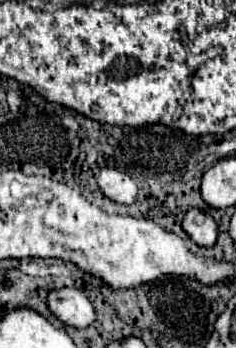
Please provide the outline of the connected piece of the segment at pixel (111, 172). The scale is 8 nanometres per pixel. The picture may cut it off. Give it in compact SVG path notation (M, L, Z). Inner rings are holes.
M109 167L101 169L97 183L99 183L99 189L103 191L103 195L115 203L131 205L137 201L135 181L117 169L109 169Z

